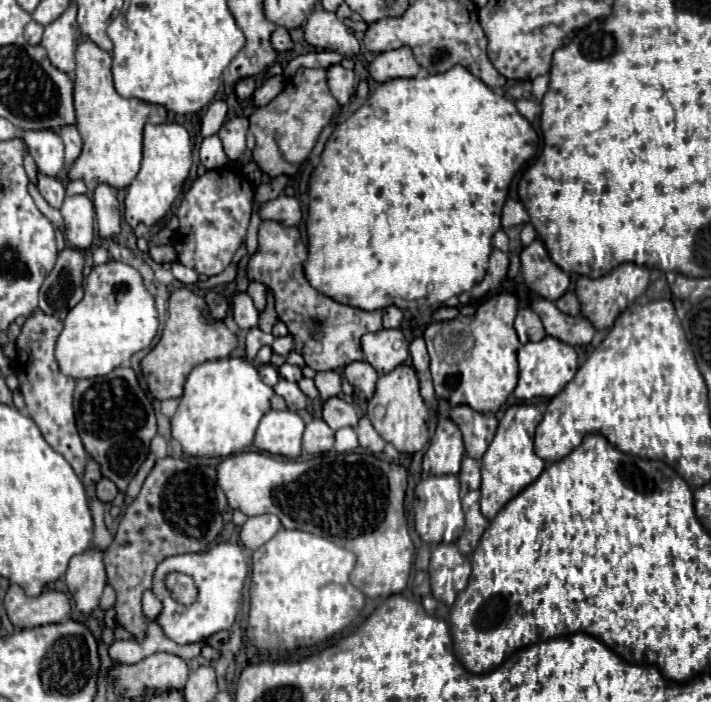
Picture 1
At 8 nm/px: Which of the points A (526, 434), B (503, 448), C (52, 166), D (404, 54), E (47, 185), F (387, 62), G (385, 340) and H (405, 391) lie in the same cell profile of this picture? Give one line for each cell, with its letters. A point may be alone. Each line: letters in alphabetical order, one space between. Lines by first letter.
A B
C
D F
E
G
H

